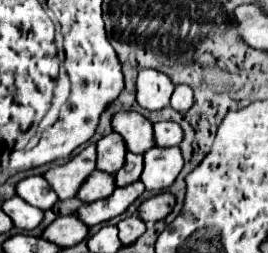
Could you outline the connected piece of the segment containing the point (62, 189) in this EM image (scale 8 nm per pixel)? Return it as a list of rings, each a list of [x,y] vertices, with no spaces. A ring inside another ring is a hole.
[[[96,145],[84,147],[76,157],[72,157],[64,165],[56,165],[48,169],[42,177],[56,191],[60,199],[76,197],[82,181],[96,169]]]

